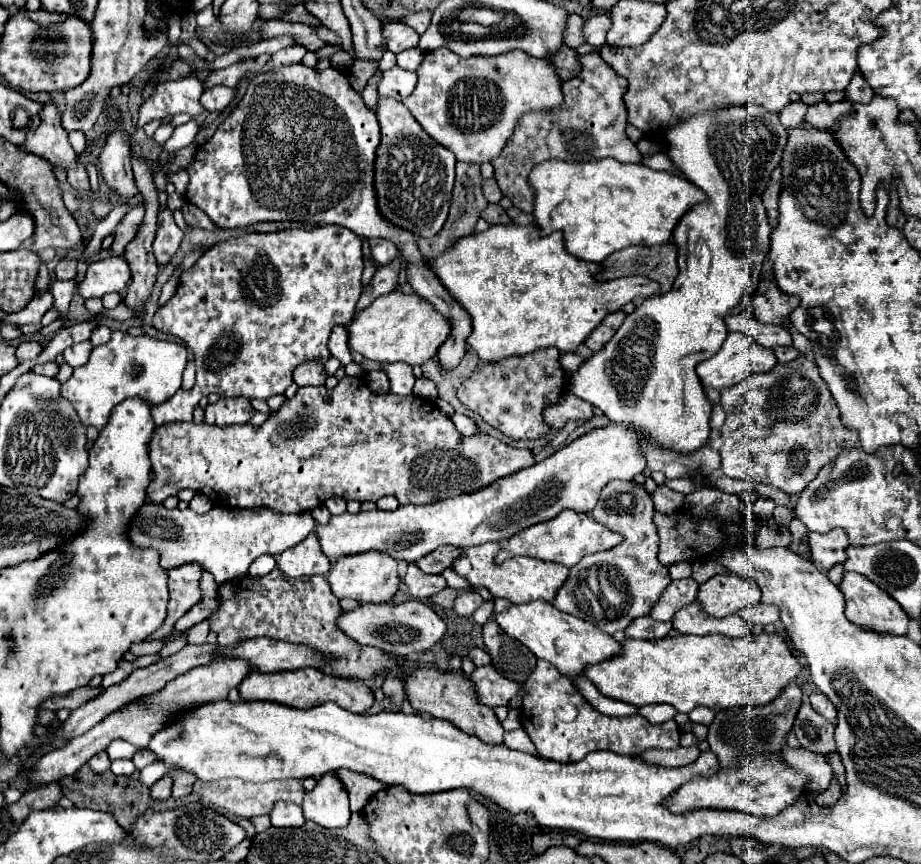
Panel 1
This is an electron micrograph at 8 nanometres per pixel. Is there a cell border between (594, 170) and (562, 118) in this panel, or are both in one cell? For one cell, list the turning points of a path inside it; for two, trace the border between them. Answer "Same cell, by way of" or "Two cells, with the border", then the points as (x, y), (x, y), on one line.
Two cells, with the border (543, 162), (553, 159), (565, 160), (566, 162), (589, 162), (590, 160), (615, 158), (618, 162), (633, 163)

